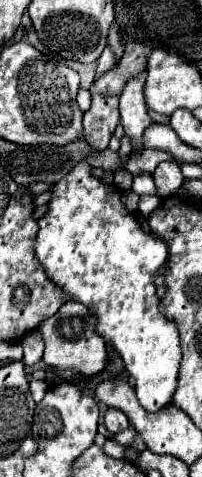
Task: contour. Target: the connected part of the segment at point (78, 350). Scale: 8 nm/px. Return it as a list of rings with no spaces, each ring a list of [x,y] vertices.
[[[79,301],[65,303],[51,319],[41,323],[41,327],[35,329],[43,341],[45,341],[45,355],[43,361],[49,367],[59,369],[75,369],[87,377],[101,373],[107,367],[109,355],[105,349],[103,337],[97,333],[97,317],[91,313],[91,309]]]

